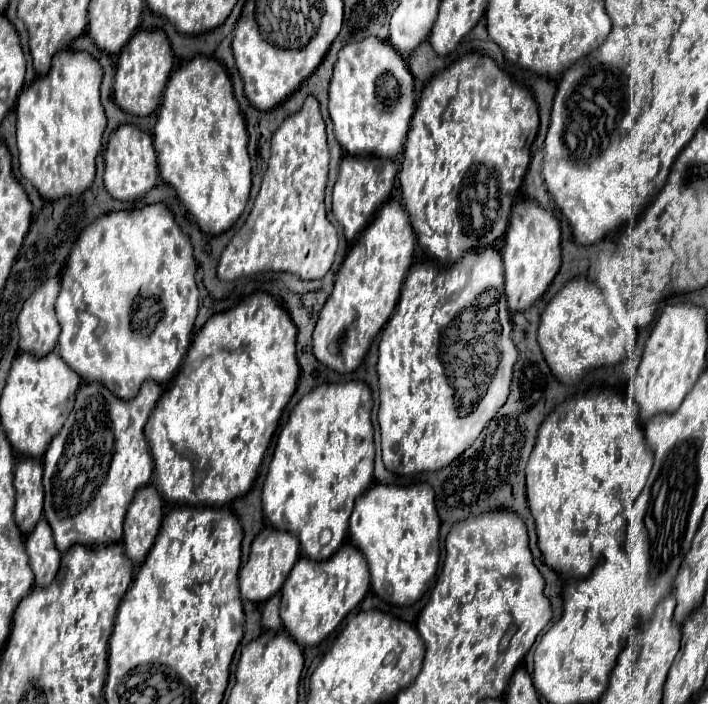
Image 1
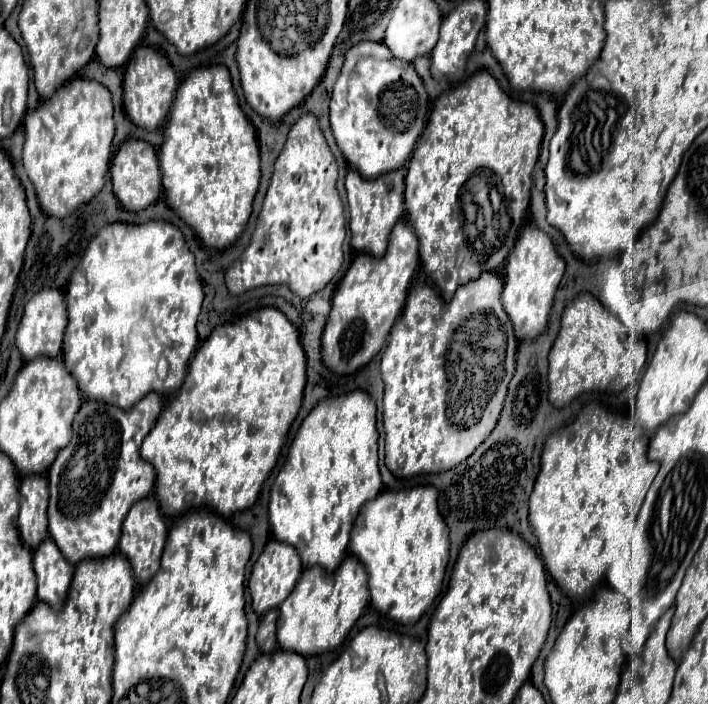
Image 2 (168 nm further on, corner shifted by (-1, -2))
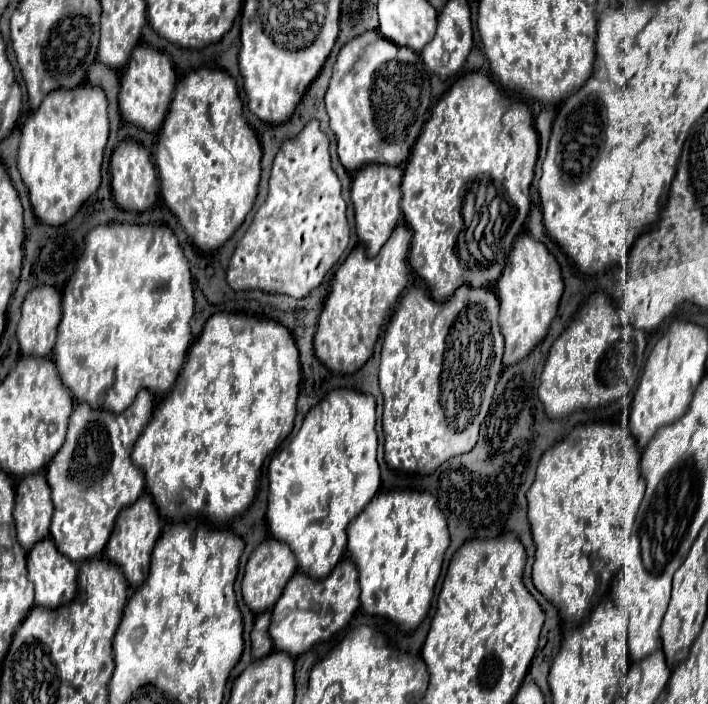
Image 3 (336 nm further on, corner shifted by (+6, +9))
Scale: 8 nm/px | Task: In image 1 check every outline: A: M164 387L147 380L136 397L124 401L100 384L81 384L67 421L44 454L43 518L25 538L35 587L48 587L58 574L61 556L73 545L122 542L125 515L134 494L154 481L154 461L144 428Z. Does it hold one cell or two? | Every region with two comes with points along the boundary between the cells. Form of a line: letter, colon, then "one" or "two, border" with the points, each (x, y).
A: two, border (44, 518), (51, 528), (54, 544), (61, 555)

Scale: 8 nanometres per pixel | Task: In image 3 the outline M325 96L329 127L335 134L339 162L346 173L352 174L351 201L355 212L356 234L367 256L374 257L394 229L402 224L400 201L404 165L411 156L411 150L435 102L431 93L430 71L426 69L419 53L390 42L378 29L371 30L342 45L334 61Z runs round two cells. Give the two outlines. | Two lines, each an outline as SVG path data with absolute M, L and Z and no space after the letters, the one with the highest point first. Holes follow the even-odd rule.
M378 29L364 32L342 45L334 61L325 96L329 127L335 134L339 162L346 173L351 174L369 164L404 166L435 102L431 93L430 71L423 64L421 55L390 42Z
M369 164L351 176L351 201L355 212L356 234L368 257L376 256L394 229L402 224L400 201L403 175L404 166Z

